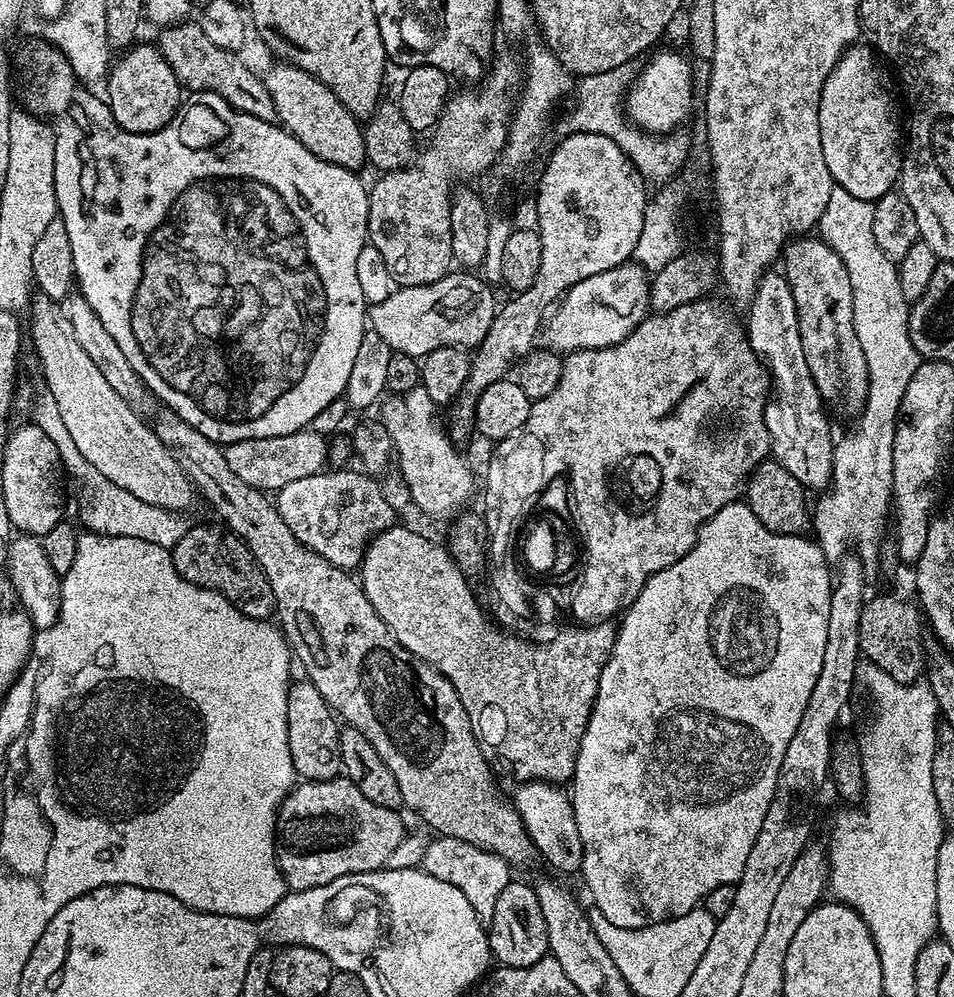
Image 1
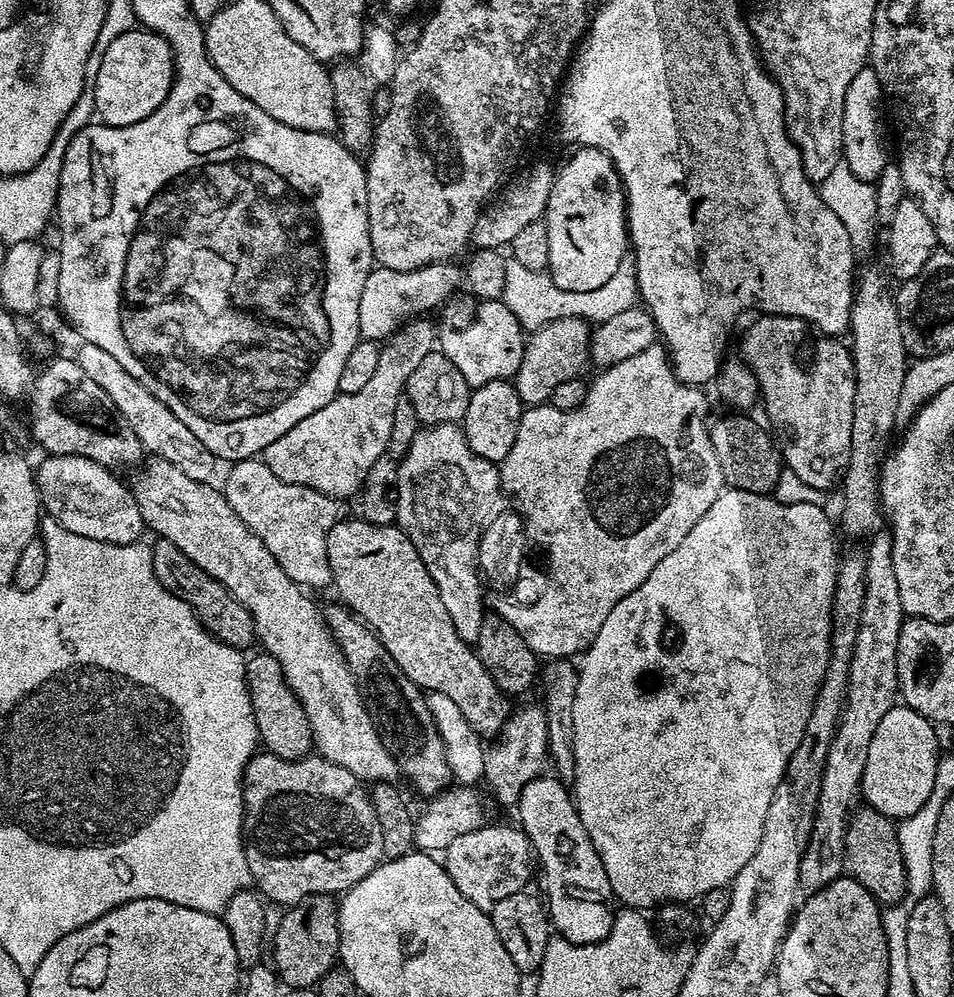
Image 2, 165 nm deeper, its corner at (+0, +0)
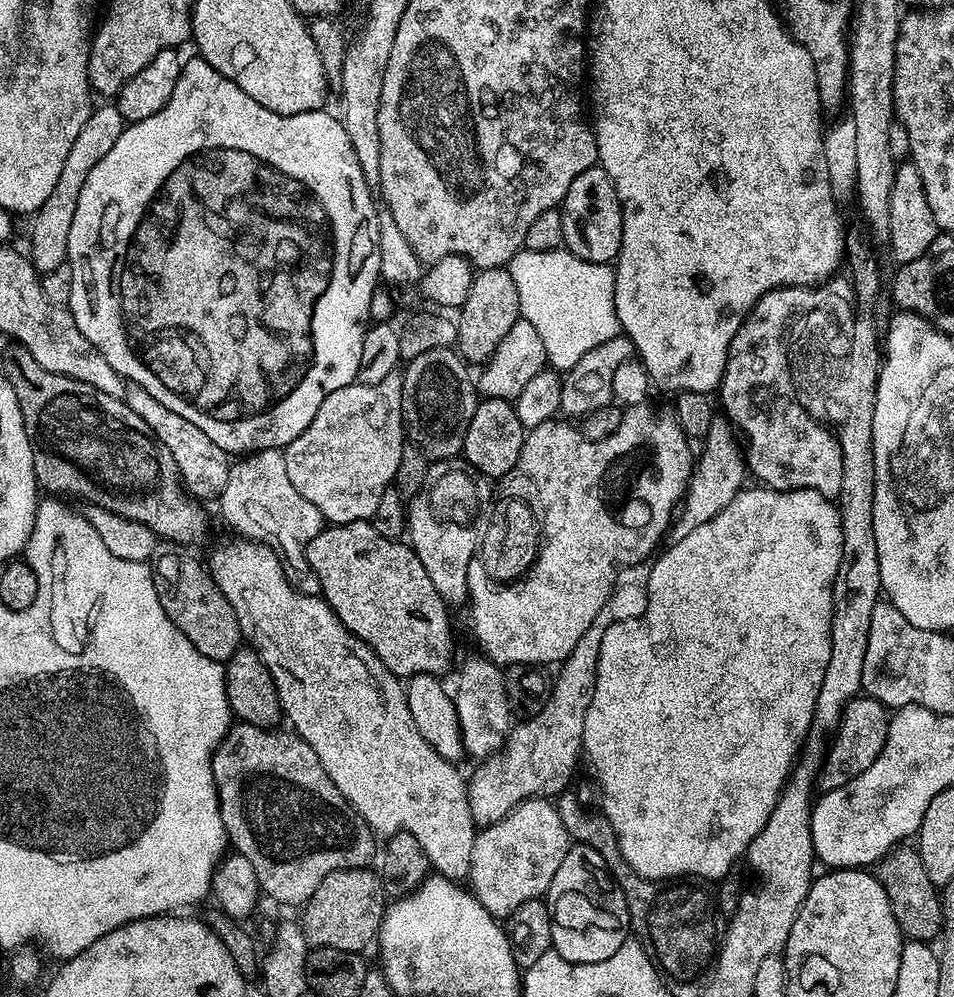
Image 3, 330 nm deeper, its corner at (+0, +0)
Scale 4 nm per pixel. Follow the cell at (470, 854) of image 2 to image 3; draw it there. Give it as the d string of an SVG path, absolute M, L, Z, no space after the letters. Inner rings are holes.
M548 798L524 800L517 804L516 809L506 818L477 831L474 850L470 850L470 891L490 915L507 918L514 910L518 910L518 906L522 906L522 902L539 900L547 893L550 882L554 882L554 874L558 874L558 866L562 866L562 858L566 858L569 847L570 837L562 826L562 818L558 818L555 803Z

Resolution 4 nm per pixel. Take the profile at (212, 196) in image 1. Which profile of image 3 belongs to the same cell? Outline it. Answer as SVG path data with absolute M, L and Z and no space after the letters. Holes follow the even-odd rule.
M199 58L193 60L185 59L180 69L178 86L174 86L174 94L170 94L170 102L158 110L158 114L150 114L150 118L137 120L129 123L124 129L124 133L114 142L114 147L94 170L90 170L90 178L86 178L86 186L82 186L82 194L78 194L78 210L74 210L74 222L70 222L70 242L68 243L68 258L66 263L70 266L72 275L72 285L70 286L70 298L67 302L67 309L71 312L74 322L78 322L78 330L90 338L90 342L114 366L114 370L123 376L125 381L142 386L146 394L158 398L162 406L174 410L174 414L182 414L186 422L194 422L210 442L217 444L222 451L235 454L264 454L268 448L283 450L288 447L310 422L314 422L314 414L318 414L318 406L334 390L342 390L342 386L353 383L359 374L359 362L362 359L362 344L366 325L370 320L370 302L372 295L378 291L378 281L380 280L380 227L378 226L377 201L372 201L373 189L366 182L362 174L362 166L358 166L358 158L354 158L354 146L350 146L350 138L346 138L346 130L340 125L339 119L332 116L328 110L318 112L307 112L306 114L290 114L289 116L279 116L274 114L274 110L266 110L266 106L258 106L250 94L246 94L230 78L218 74L210 62Z

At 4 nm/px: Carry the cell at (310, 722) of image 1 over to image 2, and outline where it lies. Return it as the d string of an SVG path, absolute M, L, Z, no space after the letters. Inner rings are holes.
M257 651L256 657L247 661L248 666L248 693L252 698L252 713L256 718L256 728L260 732L259 743L267 751L274 753L283 760L302 760L309 755L314 748L311 722L307 718L306 710L299 697L296 696L295 689L292 688L284 671L282 662L274 658L269 652Z

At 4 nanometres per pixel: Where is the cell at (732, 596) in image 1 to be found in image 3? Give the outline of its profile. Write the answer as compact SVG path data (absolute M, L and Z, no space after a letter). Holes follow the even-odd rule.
M755 486L749 490L741 490L733 501L720 513L714 514L708 522L703 522L697 529L690 530L690 534L672 542L668 549L665 547L651 561L652 569L646 572L646 599L648 605L645 613L630 621L616 622L602 635L601 649L598 650L596 681L593 684L593 696L590 698L589 708L586 710L583 751L588 752L588 760L600 779L600 792L604 795L602 815L612 823L616 841L624 861L632 867L642 878L647 880L670 880L673 878L699 878L701 881L719 882L724 876L733 871L736 859L743 857L748 851L750 842L760 833L762 826L770 818L776 803L780 801L780 792L784 789L784 782L788 773L794 767L794 761L801 751L802 745L812 727L812 715L818 698L818 690L822 686L822 678L826 674L826 666L830 662L830 646L832 645L832 587L838 574L838 566L842 562L842 526L840 525L840 509L833 501L818 494L815 488L793 488L791 492L778 492L767 486Z

